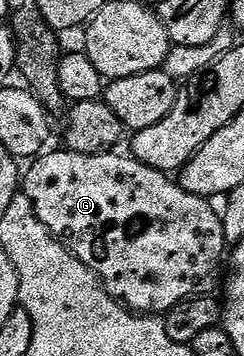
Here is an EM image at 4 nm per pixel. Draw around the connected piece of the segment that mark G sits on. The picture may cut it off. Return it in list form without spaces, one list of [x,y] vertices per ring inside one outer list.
[[[60,150],[42,153],[28,164],[23,194],[33,206],[35,217],[76,259],[97,274],[111,298],[134,313],[161,317],[175,305],[197,295],[209,295],[216,283],[218,286],[227,244],[220,214],[213,212],[208,198],[187,193],[180,182],[172,183],[166,172],[151,169],[128,154],[84,155]]]

